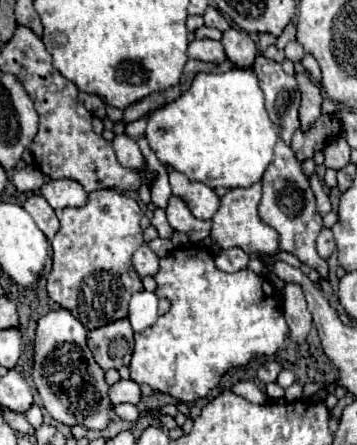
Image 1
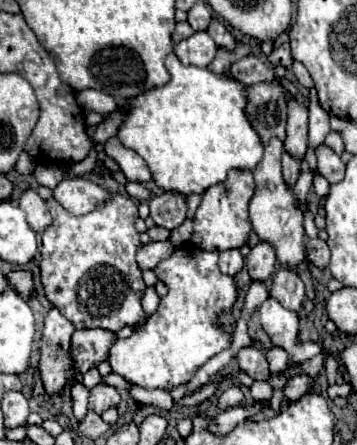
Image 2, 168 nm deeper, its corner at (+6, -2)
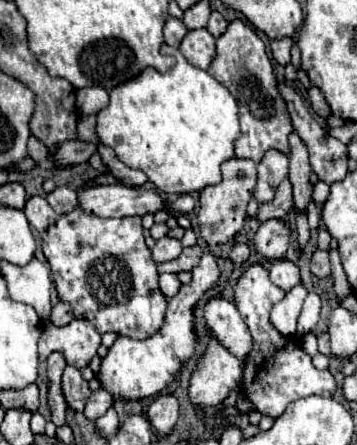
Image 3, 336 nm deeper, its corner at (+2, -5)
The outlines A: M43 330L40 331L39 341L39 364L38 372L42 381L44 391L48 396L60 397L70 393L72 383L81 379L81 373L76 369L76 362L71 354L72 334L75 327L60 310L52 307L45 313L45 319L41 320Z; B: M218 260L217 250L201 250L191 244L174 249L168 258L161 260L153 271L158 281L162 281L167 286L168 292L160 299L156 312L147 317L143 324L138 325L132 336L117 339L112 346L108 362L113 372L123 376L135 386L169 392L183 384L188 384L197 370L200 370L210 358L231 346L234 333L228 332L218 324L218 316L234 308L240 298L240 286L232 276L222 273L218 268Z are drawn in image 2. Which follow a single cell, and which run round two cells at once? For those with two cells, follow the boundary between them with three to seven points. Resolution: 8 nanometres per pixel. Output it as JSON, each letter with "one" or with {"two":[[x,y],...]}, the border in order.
{"A":"one","B":"one"}

